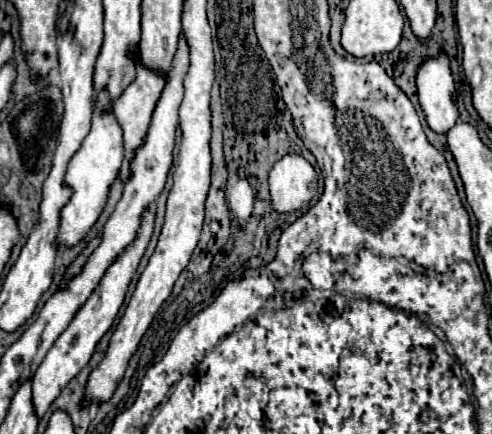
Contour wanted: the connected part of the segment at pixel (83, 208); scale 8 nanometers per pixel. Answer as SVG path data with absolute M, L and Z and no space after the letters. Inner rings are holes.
M100 92L96 98L96 108L94 108L94 116L92 116L92 130L84 138L82 148L76 152L76 156L68 164L66 184L72 186L74 194L72 194L70 202L62 208L62 224L60 224L58 244L74 246L76 242L80 242L86 236L86 232L98 220L98 216L106 204L106 198L108 198L108 188L118 178L118 170L122 166L122 156L124 156L122 130L118 128L118 124L114 120L106 92Z

